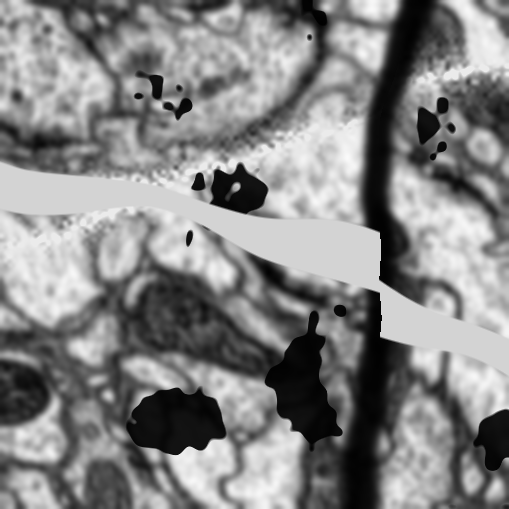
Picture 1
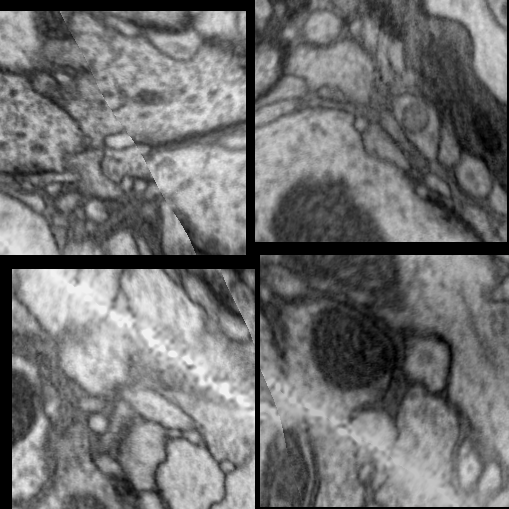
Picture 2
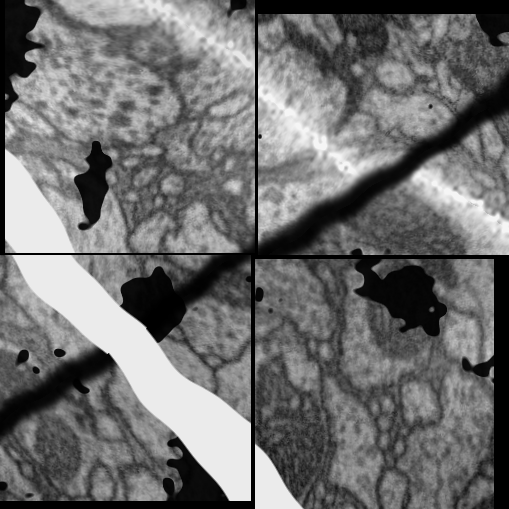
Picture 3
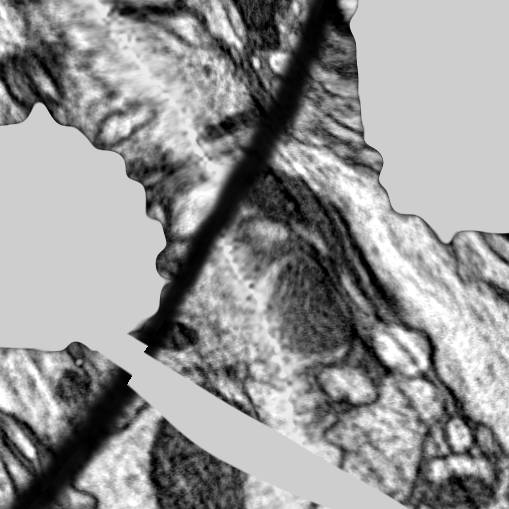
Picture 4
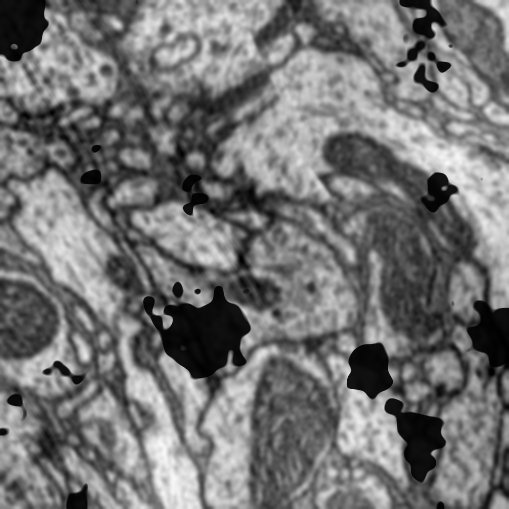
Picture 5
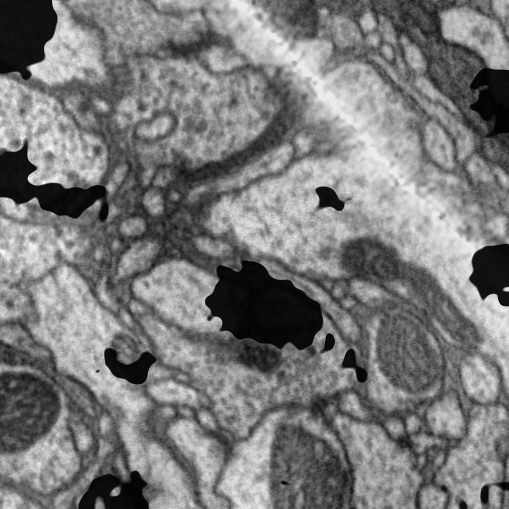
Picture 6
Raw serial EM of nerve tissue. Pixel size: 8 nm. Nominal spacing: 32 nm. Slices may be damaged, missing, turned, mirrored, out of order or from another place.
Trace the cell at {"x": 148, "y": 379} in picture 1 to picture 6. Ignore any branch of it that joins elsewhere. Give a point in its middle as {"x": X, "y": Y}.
{"x": 171, "y": 392}

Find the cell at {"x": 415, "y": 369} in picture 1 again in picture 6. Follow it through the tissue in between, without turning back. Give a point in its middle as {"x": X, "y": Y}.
{"x": 481, "y": 381}

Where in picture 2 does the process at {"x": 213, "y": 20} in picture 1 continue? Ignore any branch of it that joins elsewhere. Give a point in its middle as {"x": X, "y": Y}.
{"x": 183, "y": 45}

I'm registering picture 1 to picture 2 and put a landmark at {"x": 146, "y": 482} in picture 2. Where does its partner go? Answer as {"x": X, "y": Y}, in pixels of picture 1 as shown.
{"x": 155, "y": 456}

